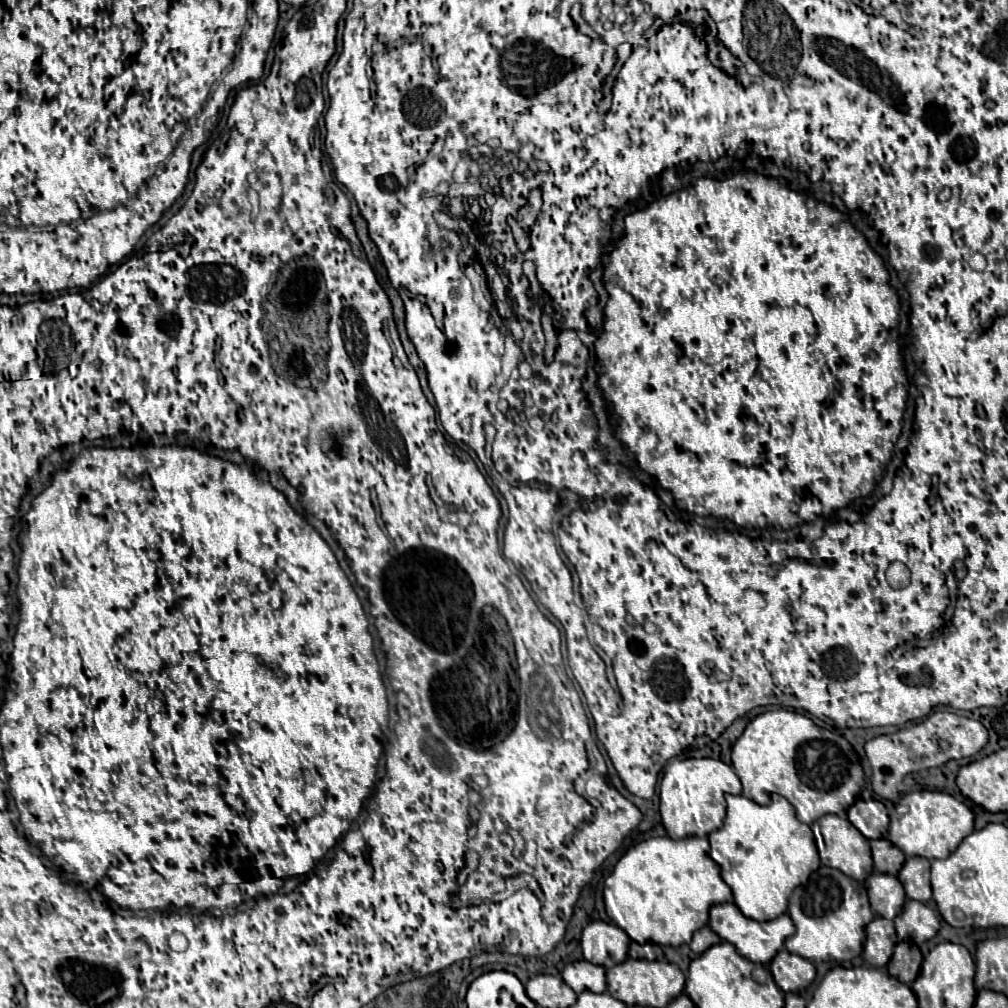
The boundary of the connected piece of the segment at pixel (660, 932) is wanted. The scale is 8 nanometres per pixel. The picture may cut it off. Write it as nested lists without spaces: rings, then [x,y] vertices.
[[[689,836],[683,840],[673,838],[649,838],[633,846],[617,864],[603,888],[607,916],[613,924],[623,928],[627,936],[639,944],[653,942],[659,946],[689,944],[695,930],[709,922],[709,908],[731,900],[731,890],[721,878],[721,868],[709,856],[707,838]]]

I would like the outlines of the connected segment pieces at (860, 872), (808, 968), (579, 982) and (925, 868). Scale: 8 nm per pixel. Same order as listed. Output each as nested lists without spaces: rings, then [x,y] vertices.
[[[827,814],[827,816],[823,816],[823,818],[814,822],[811,829],[822,865],[837,868],[845,876],[849,876],[849,878],[853,878],[857,882],[863,882],[873,872],[869,840],[847,818]]]
[[[785,948],[771,960],[769,970],[783,992],[799,992],[812,984],[815,978],[813,962],[791,954]]]
[[[579,960],[579,962],[571,962],[563,968],[561,972],[563,980],[577,992],[605,992],[605,968],[603,966],[593,966],[591,962]]]
[[[913,856],[905,860],[905,866],[899,870],[897,878],[901,880],[907,898],[927,902],[931,898],[931,884],[929,884],[929,860],[921,856]]]

